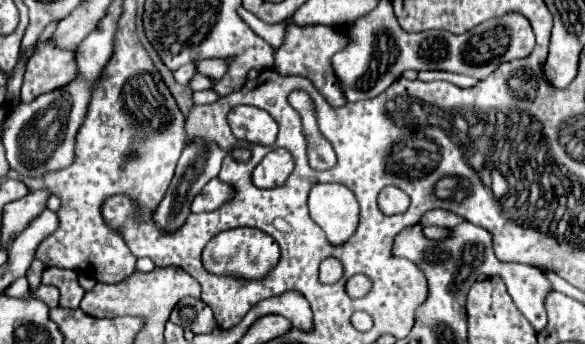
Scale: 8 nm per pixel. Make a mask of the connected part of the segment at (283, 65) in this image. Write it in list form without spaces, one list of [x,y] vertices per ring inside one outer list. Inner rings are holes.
[[[288,24],[286,30],[286,40],[280,46],[280,50],[276,52],[276,64],[274,70],[280,74],[298,74],[304,76],[308,80],[312,80],[312,84],[318,88],[318,92],[328,100],[328,104],[332,104],[332,108],[340,108],[346,104],[342,86],[338,82],[338,78],[332,72],[330,66],[330,58],[342,50],[346,46],[344,34],[340,30],[334,30],[330,26],[296,26],[296,24]]]

